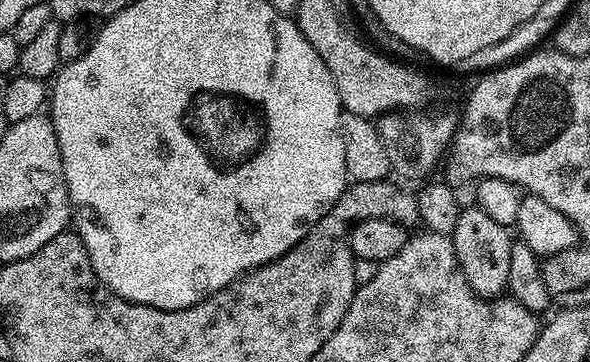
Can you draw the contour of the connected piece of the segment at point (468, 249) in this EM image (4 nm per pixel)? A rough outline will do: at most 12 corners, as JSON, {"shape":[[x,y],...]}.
{"shape":[[465,206],[450,236],[476,295],[500,297],[510,277],[509,228]]}

